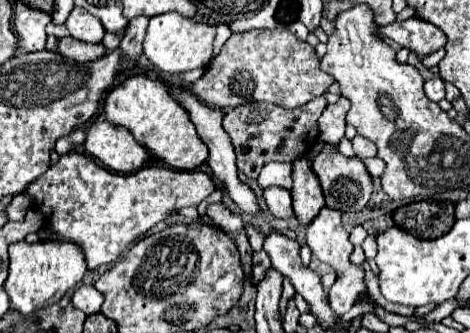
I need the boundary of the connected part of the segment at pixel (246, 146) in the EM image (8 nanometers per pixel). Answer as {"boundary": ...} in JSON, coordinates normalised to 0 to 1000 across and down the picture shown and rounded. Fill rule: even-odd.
{"boundary":[[[672,291],[634,327],[604,327],[579,309],[523,309],[485,327],[477,345],[477,387],[502,447],[502,489],[528,532],[549,532],[570,483],[621,483],[634,465],[655,465],[677,423],[677,351],[698,315],[689,291]]]}

